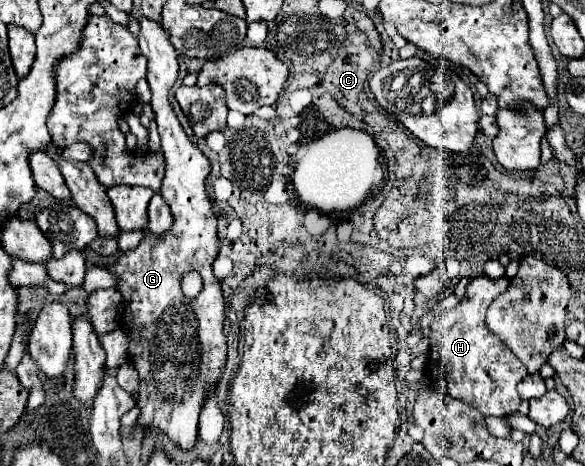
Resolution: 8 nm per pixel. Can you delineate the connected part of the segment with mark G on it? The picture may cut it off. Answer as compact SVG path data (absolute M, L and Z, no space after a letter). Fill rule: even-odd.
M141 17L139 19L139 49L149 59L149 71L147 81L151 87L151 107L155 111L155 121L159 125L161 135L161 153L165 157L165 179L161 185L161 195L167 201L167 205L173 211L173 227L165 235L153 235L148 230L144 231L143 241L137 249L121 253L119 261L109 267L119 279L117 291L123 295L125 301L125 313L123 323L131 331L131 343L129 343L129 359L133 367L139 371L139 401L141 417L137 421L139 427L155 427L163 433L167 433L181 449L191 449L197 439L197 427L199 427L199 413L201 405L205 401L205 395L211 385L219 381L219 375L225 367L227 357L227 341L223 335L223 295L221 295L221 283L213 277L213 259L219 253L219 239L217 239L217 219L213 213L213 205L209 201L205 179L211 171L209 159L189 141L185 135L171 103L169 103L169 91L177 81L179 75L179 63L175 47L169 43L169 35L165 35L165 27L159 23L153 23L151 19ZM185 271L197 271L203 277L203 291L195 299L187 299L181 291L181 275Z

